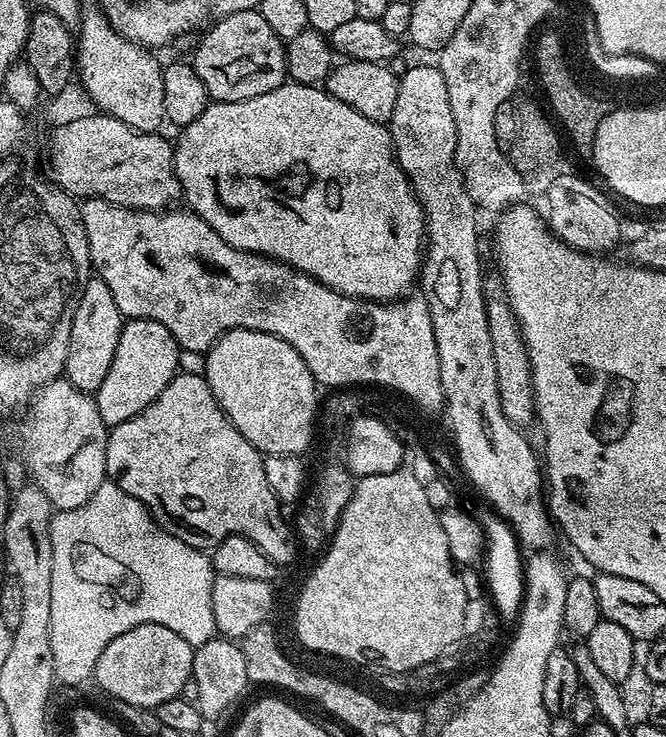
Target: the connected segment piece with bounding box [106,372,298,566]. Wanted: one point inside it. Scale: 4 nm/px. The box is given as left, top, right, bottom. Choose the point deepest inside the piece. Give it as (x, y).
(200, 478)

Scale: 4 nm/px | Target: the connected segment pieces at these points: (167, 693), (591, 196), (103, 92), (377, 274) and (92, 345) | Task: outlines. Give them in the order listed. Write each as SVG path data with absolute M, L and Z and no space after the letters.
M143 624L118 634L98 657L94 673L97 684L108 696L120 704L155 709L162 702L181 695L192 678L192 653L194 646L186 638L166 630L161 624Z
M573 174L558 178L546 193L546 219L552 235L578 252L608 254L620 240L620 216L612 205L613 197L603 187L600 188L595 188L579 174Z
M88 9L76 38L76 74L89 98L101 113L126 122L139 132L159 131L165 125L163 101L163 65L144 45L130 43L114 31L99 10Z
M286 82L274 90L269 90L267 94L258 94L258 98L242 102L209 103L208 108L202 110L198 118L194 118L194 122L183 125L181 132L184 133L181 134L180 141L175 141L172 161L183 199L188 199L187 207L202 217L230 246L256 252L259 256L268 256L271 260L280 260L307 276L314 277L327 288L332 288L343 296L352 296L355 300L387 302L409 295L408 287L415 285L420 275L426 247L424 211L420 208L420 200L416 197L411 182L400 169L396 155L392 153L392 135L388 133L385 125L366 118L366 114L358 114L354 106L334 98L323 87Z
M99 278L88 279L82 298L78 298L78 310L74 310L70 350L66 354L63 371L66 379L78 390L95 394L102 386L102 378L106 378L106 370L110 370L110 362L114 362L114 350L118 350L118 338L125 323L125 317L118 310L118 302L114 302L114 294L110 294L110 286Z

